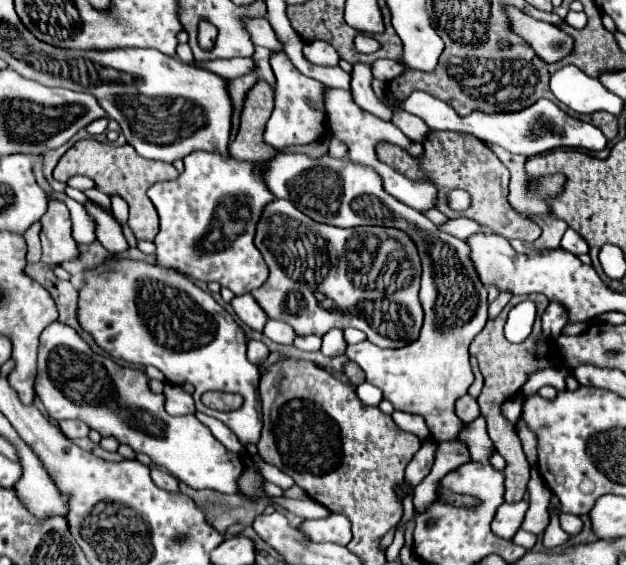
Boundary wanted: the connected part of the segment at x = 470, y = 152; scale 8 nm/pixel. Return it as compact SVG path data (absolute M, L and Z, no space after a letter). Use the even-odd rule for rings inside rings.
M435 131L427 137L423 143L425 155L415 161L410 155L399 155L397 148L386 148L384 143L376 147L377 156L381 161L401 171L407 177L413 179L431 179L438 189L436 209L441 211L449 219L467 217L477 221L489 231L499 234L509 241L521 239L521 241L535 241L541 235L541 227L535 225L529 217L515 211L509 201L509 171L499 163L495 153L486 147L481 140L467 133L455 133L455 131ZM462 189L471 195L471 205L465 211L453 211L447 204L447 195L451 190Z

